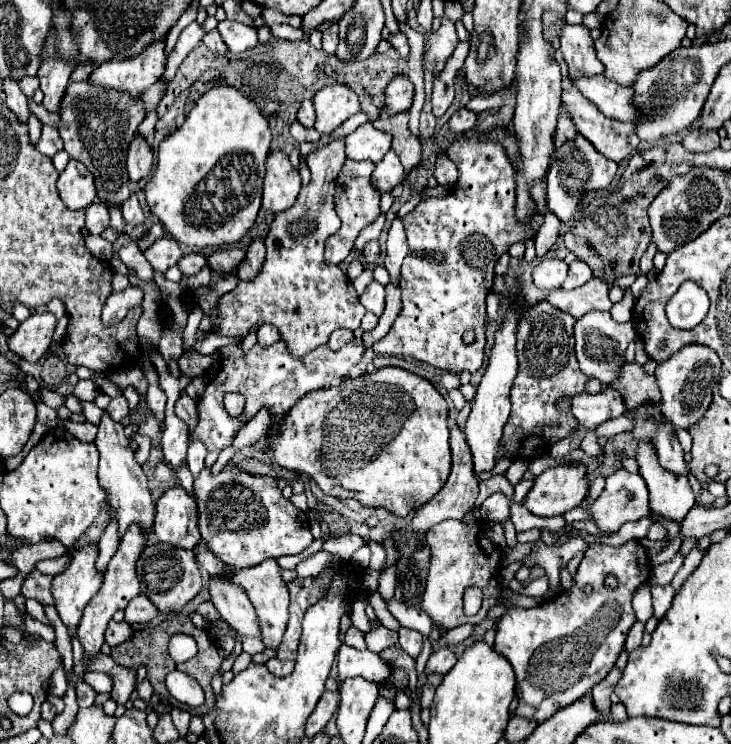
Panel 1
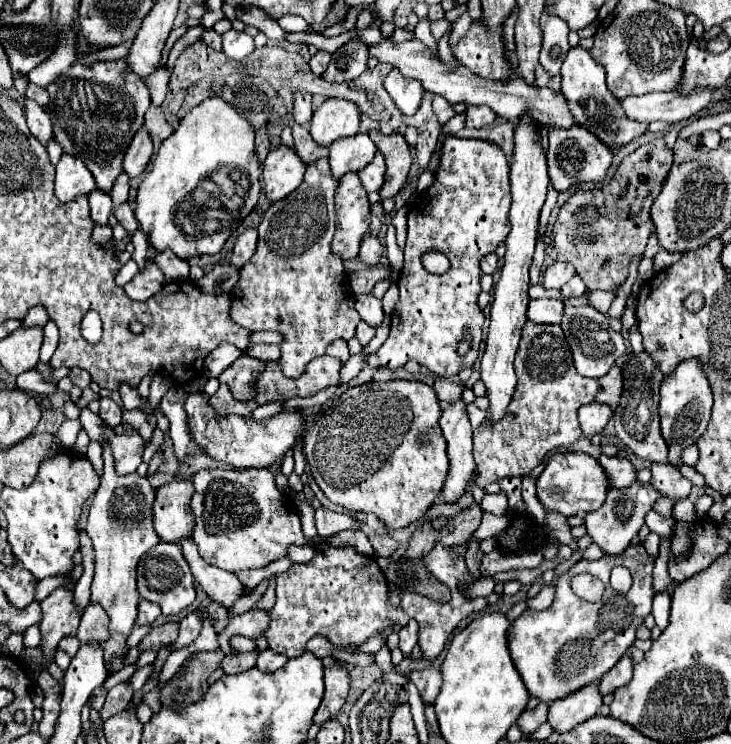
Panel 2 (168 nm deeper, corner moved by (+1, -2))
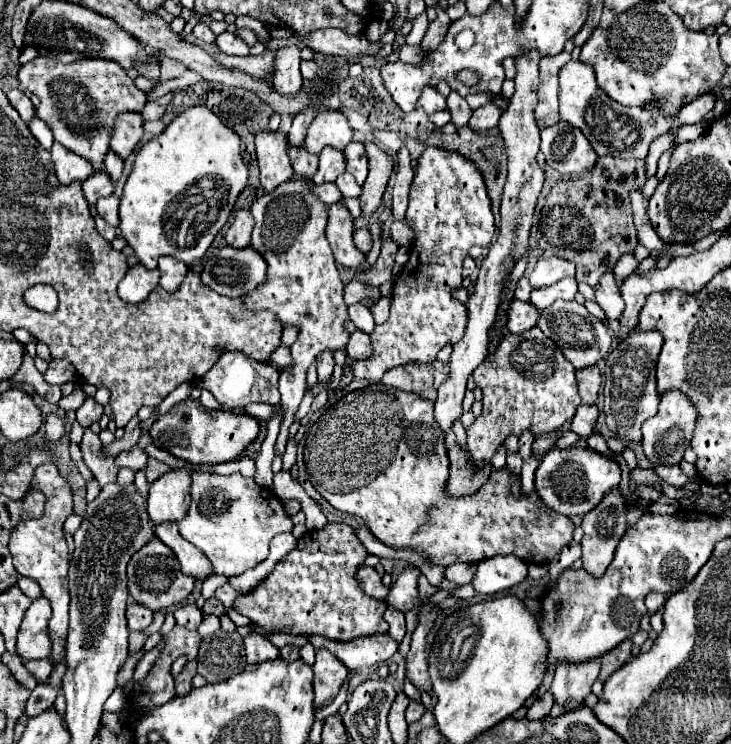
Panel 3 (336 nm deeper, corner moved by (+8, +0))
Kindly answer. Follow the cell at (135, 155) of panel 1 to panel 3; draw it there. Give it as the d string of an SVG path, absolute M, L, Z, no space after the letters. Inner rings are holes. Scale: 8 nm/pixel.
M128 112L120 114L116 118L116 126L112 128L112 138L110 138L110 148L120 156L128 158L134 146L142 138L142 116L140 112Z

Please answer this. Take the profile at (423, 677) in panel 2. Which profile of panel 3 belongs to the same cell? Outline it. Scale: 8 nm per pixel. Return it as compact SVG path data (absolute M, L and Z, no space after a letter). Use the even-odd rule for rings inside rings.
M410 702L410 706L408 706L408 710L406 710L406 722L410 724L410 722L416 722L416 720L420 720L422 718L422 714L424 714L424 704L420 704L420 702Z

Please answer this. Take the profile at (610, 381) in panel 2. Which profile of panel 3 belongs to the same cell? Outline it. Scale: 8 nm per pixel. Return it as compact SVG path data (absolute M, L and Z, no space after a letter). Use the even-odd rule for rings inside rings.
M588 366L584 370L576 370L576 380L578 380L578 392L584 404L594 404L598 398L600 390L600 372L596 366Z

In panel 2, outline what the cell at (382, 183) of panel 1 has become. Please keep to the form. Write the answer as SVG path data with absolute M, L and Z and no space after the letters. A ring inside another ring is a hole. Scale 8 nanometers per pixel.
M377 152L375 154L375 160L359 172L359 178L363 182L363 188L367 192L379 192L379 188L383 186L383 180L385 180L385 170L387 170L387 166L385 166L383 154Z

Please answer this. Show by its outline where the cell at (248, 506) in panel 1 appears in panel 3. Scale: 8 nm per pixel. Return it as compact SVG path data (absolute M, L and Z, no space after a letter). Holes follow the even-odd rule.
M194 472L192 474L192 504L188 514L178 522L180 536L186 538L190 544L194 544L212 564L214 574L224 576L240 576L246 570L254 568L268 556L268 544L270 540L280 532L292 532L292 520L284 512L282 500L270 492L260 488L252 478L244 478L242 474L230 474L220 476L212 472Z

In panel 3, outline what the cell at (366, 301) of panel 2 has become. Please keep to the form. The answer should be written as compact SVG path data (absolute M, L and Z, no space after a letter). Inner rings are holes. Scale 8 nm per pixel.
M352 304L352 306L348 306L348 316L350 316L350 320L354 322L354 326L356 326L358 330L366 332L366 334L370 334L370 332L374 330L374 326L376 326L370 308L366 308L366 306L362 306L362 304Z

